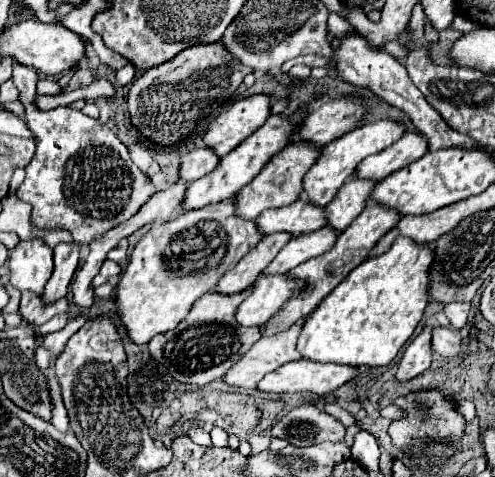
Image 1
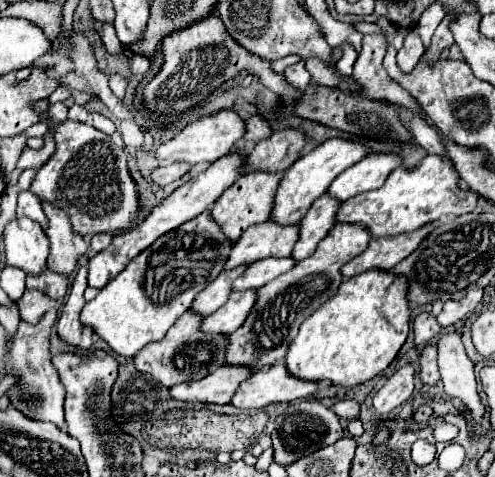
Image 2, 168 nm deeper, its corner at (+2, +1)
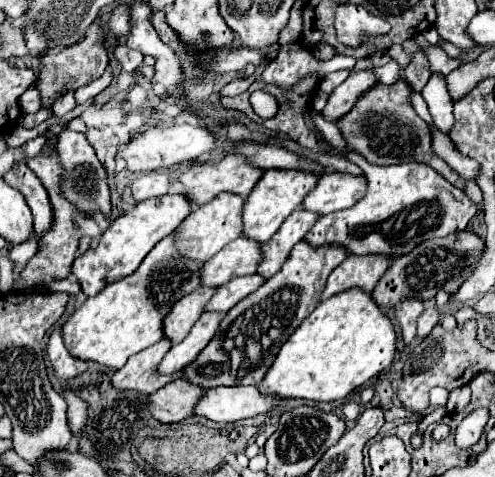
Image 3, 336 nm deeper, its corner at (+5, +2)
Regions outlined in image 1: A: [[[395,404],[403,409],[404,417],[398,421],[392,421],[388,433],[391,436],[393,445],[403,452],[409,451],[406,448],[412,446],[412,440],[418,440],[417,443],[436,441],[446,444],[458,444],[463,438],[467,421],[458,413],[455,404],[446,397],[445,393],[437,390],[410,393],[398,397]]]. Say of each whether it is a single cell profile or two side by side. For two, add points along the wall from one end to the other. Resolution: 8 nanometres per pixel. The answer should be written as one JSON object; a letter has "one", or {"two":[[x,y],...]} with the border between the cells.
{"A":"one"}

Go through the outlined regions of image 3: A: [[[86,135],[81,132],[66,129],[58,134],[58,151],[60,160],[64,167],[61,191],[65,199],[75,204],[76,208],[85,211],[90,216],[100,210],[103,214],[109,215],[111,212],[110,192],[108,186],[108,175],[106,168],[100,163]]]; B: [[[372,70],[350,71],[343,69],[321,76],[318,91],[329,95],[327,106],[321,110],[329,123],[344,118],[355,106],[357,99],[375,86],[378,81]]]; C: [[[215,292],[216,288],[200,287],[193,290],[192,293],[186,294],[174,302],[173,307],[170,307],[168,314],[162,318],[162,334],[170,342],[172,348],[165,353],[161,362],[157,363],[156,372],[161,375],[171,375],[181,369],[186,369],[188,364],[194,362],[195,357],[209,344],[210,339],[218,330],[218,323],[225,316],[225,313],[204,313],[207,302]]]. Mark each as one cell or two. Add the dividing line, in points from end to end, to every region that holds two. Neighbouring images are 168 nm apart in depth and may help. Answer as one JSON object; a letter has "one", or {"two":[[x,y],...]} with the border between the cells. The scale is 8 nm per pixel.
{"A":"one","B":{"two":[[350,71],[347,77],[329,95]]},"C":{"two":[[204,313],[194,322],[186,335],[172,347]]}}

